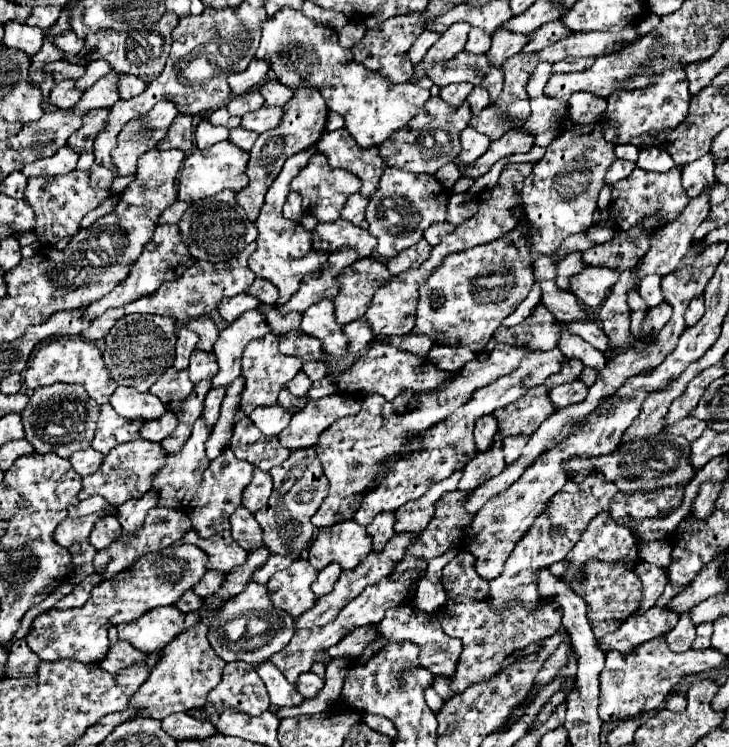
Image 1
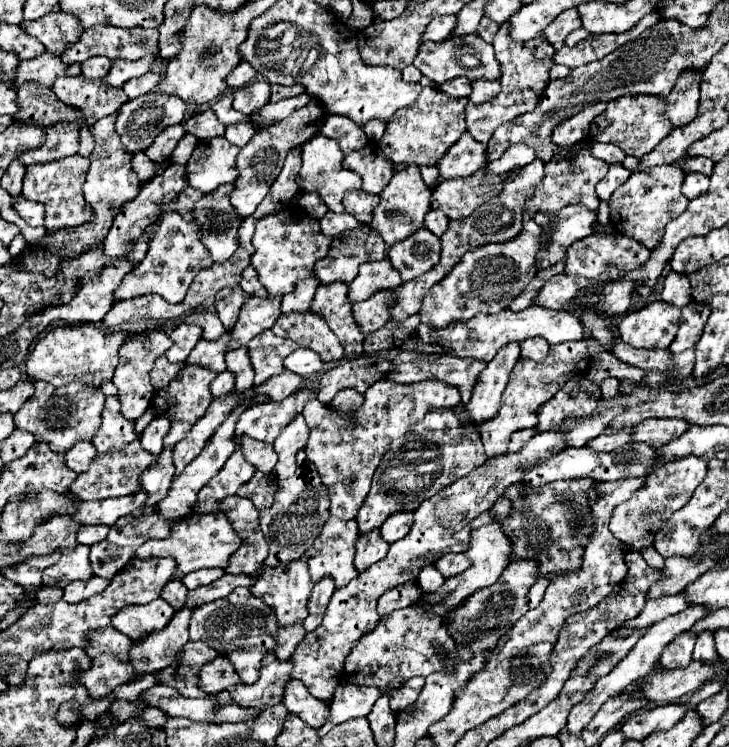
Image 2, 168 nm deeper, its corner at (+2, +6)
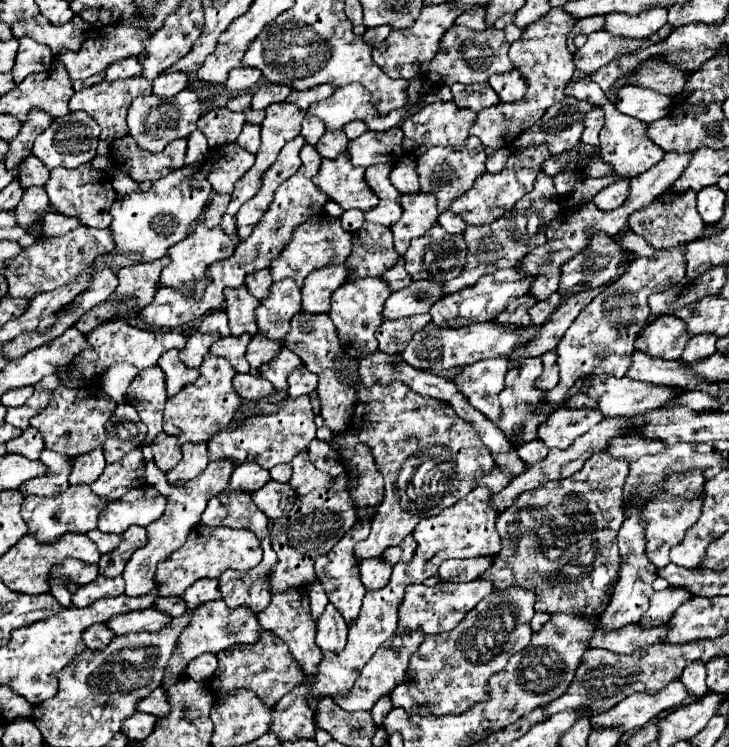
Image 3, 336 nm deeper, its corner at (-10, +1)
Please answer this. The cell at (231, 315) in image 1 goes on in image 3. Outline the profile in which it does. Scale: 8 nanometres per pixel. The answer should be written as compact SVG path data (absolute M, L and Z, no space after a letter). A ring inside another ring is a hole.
M246 287L240 289L226 289L226 313L228 313L228 321L230 321L230 331L234 337L242 335L242 333L250 333L256 335L256 317L254 317L254 309L260 305L260 301L256 301Z

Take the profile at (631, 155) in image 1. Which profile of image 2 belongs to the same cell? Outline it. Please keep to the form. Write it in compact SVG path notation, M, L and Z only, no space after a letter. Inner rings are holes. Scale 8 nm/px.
M592 142L592 156L596 156L598 160L604 160L608 164L616 164L626 158L626 154L620 148L616 148L614 144L600 144L600 142Z

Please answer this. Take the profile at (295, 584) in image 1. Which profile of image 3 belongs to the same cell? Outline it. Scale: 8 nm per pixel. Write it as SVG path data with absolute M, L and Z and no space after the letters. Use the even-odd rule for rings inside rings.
M290 587L286 591L276 591L272 595L270 605L258 613L258 621L260 621L262 629L276 633L280 639L284 639L288 643L290 653L302 665L306 675L312 673L312 669L316 669L316 661L320 661L322 649L314 641L318 627L316 627L316 621L312 617L312 611L310 611L310 597L308 597L306 587Z

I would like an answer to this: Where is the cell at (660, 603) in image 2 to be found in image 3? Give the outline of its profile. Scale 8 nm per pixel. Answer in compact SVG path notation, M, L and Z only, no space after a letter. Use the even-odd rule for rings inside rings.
M632 623L612 633L602 633L600 629L596 629L594 637L590 639L590 647L610 649L612 653L632 653L634 649L662 643L668 631L670 631L668 623L658 627L648 627L648 629L638 623Z

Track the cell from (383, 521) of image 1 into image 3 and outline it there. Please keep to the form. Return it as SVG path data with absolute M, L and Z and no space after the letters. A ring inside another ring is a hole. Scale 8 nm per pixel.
M382 557L364 559L360 563L360 577L366 589L382 589L392 575L392 565Z

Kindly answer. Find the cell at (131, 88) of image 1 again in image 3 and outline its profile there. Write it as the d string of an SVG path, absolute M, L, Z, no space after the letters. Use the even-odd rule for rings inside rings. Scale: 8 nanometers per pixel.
M176 71L176 73L164 73L160 79L156 79L154 83L152 83L152 95L156 95L156 97L172 97L172 95L176 95L176 93L180 93L182 89L186 89L188 87L188 75L186 73L180 73L180 71Z

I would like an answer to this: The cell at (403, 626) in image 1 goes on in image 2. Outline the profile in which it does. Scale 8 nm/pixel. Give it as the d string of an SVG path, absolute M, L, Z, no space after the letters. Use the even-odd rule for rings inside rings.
M408 606L402 610L394 610L384 616L378 628L366 634L358 646L346 658L346 682L358 686L378 686L378 688L398 688L414 676L428 676L436 670L444 668L444 658L436 654L438 648L454 650L454 640L444 630L442 618L432 616L432 612L424 612L422 608Z

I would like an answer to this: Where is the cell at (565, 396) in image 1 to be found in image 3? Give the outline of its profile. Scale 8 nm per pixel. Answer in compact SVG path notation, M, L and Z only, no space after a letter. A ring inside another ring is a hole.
M560 407L554 415L550 415L538 429L538 437L552 449L568 449L576 437L590 431L596 423L602 421L598 409L580 407L566 409Z

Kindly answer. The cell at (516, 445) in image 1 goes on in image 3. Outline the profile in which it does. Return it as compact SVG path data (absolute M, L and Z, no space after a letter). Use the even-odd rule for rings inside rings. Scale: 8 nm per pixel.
M528 441L524 445L518 447L518 457L526 463L526 465L534 465L538 461L542 461L548 455L548 447L544 445L544 441Z

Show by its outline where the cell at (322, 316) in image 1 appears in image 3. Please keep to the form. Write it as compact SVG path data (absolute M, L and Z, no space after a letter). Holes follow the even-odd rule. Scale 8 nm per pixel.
M364 279L364 281L350 281L344 283L340 289L332 293L332 307L328 311L330 319L334 321L338 329L338 339L344 347L344 351L354 359L364 359L368 353L378 351L378 341L374 337L376 329L382 325L380 309L384 301L388 299L388 285L384 285L384 279Z

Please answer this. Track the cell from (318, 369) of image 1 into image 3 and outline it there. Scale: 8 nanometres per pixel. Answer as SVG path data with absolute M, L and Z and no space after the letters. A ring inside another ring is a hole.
M306 367L294 369L288 377L288 395L300 397L304 393L312 393L316 389L316 383L318 383L318 377L310 373Z

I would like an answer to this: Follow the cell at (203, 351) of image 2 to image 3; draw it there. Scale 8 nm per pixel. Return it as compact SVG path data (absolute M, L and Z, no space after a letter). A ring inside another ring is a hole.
M244 333L240 337L224 337L224 339L218 339L212 347L210 347L210 353L212 355L218 355L218 357L224 357L234 369L236 373L246 373L248 371L248 361L244 357L246 353L246 345L250 343L252 335Z

